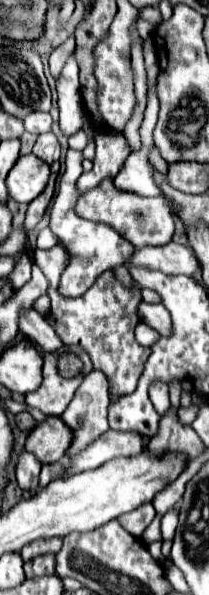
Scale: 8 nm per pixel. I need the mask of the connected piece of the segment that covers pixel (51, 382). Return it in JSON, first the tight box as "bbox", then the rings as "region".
{"bbox":[25,350,83,416],"region":[[[61,350],[49,352],[49,354],[43,356],[45,358],[43,384],[39,386],[39,390],[35,390],[33,394],[29,392],[25,396],[27,406],[37,408],[47,416],[61,416],[83,380],[83,374],[69,378],[69,380],[65,380],[57,374],[57,356],[59,354],[61,354]]]}

